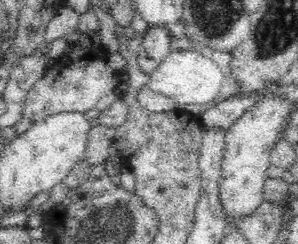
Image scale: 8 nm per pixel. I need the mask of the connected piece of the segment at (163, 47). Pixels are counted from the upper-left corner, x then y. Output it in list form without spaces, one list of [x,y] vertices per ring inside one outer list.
[[[165,25],[148,26],[142,35],[143,40],[138,52],[138,61],[141,69],[151,76],[154,68],[157,68],[157,65],[161,64],[161,61],[164,61],[169,54],[171,35]]]

